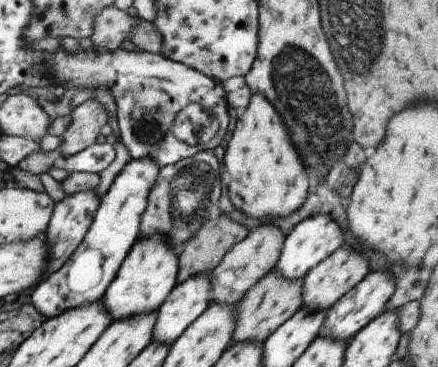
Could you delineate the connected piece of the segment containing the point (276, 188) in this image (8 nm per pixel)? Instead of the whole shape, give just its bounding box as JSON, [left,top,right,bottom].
[223,93,308,224]

